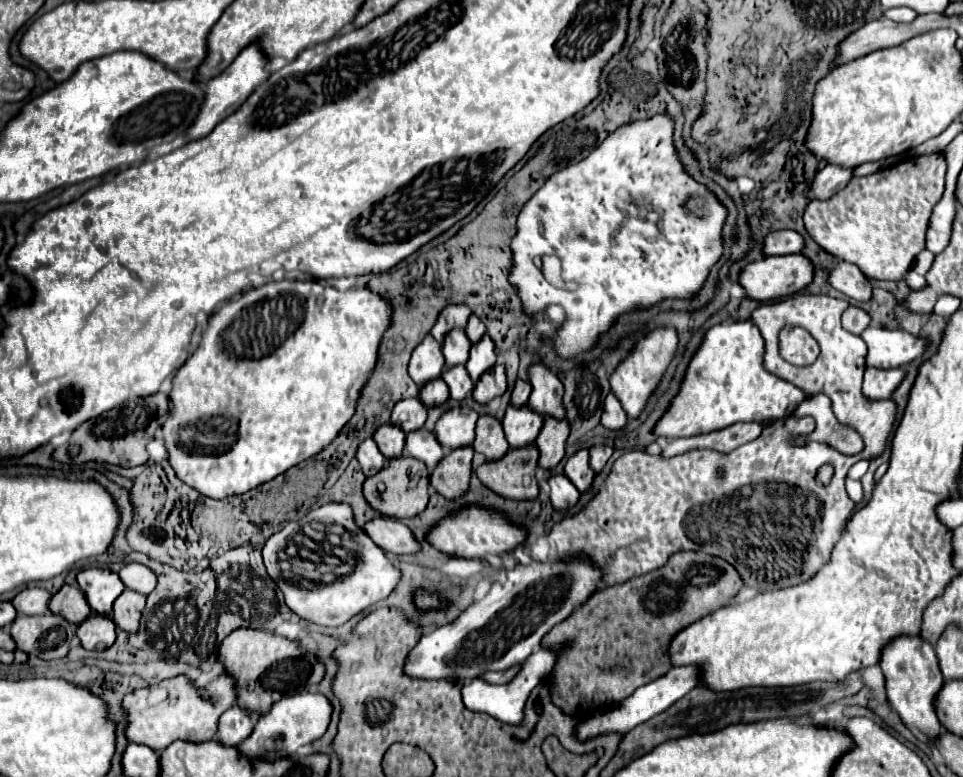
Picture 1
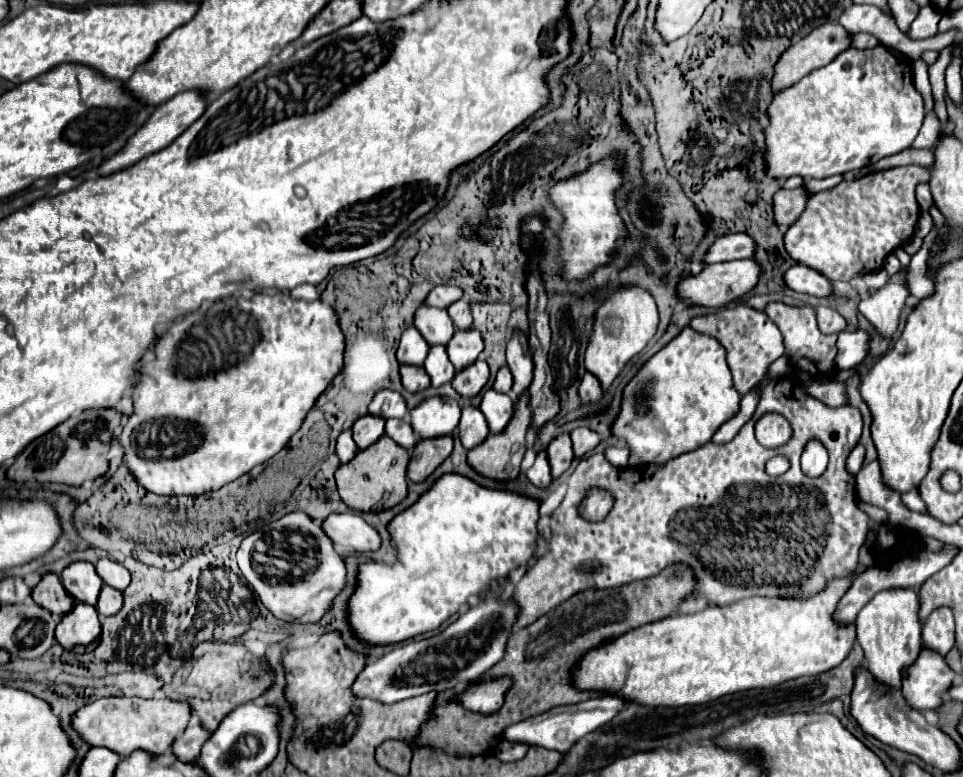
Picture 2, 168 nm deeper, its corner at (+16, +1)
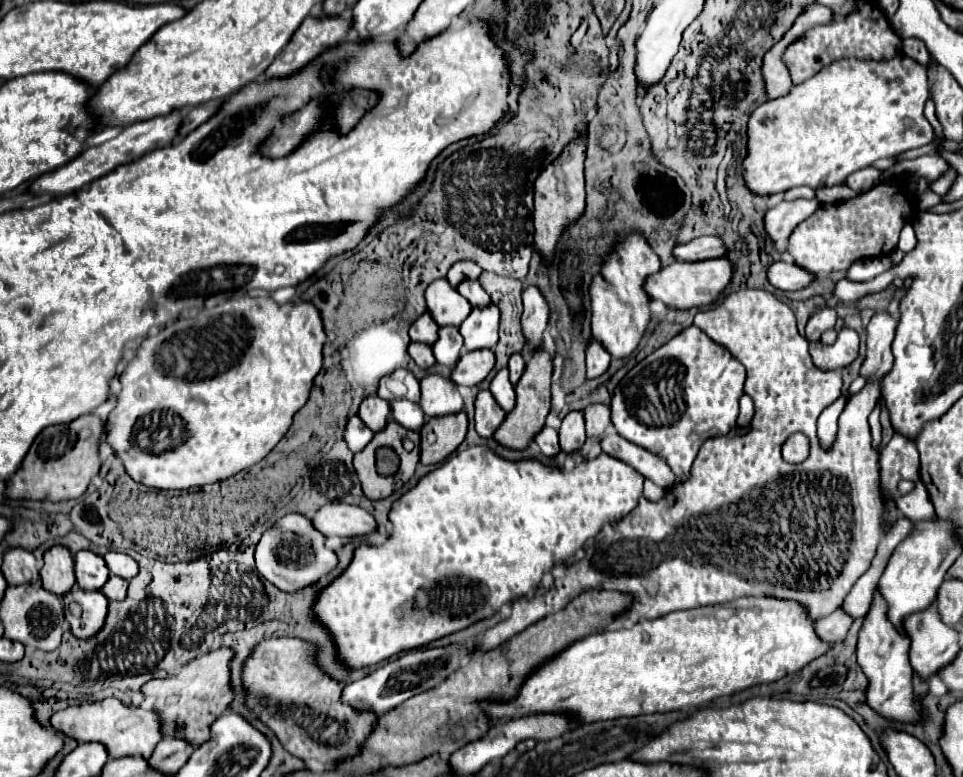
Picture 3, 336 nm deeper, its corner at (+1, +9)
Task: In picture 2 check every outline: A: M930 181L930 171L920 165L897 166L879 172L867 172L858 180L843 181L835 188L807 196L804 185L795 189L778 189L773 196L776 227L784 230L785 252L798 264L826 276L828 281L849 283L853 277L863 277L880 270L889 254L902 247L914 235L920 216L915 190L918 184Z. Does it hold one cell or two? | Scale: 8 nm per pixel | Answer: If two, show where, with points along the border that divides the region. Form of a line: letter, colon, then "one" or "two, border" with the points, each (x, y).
A: two, border (809, 197), (796, 221), (783, 229)

